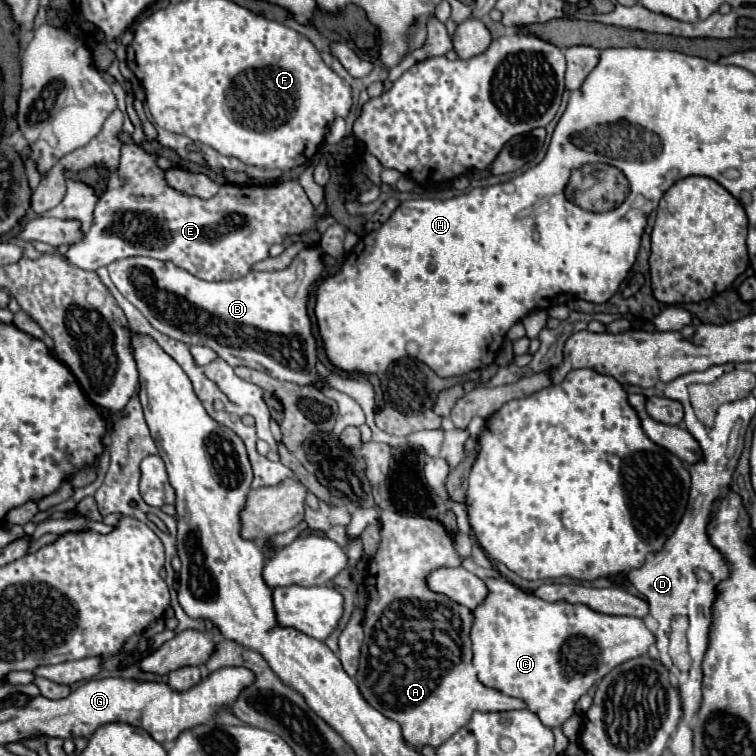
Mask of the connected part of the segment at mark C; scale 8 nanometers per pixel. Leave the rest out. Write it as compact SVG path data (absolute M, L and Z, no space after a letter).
M506 578L486 580L488 598L474 610L472 626L472 652L474 668L482 684L498 688L508 696L520 698L532 712L538 714L544 726L558 728L572 714L578 698L590 690L600 678L604 678L618 664L638 658L654 644L654 634L644 626L640 618L632 616L608 616L600 614L584 604L546 602L534 594L528 594L508 582Z

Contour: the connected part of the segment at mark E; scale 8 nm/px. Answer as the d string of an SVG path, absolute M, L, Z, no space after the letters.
M136 144L122 146L118 178L120 186L108 188L98 198L90 232L80 242L72 244L66 252L68 262L82 270L96 270L100 266L108 266L118 258L150 256L158 260L172 260L176 266L188 270L202 280L238 280L250 272L252 264L268 258L268 250L272 244L282 244L286 236L298 236L302 232L308 232L314 228L316 222L316 210L298 180L288 180L274 186L226 184L220 186L220 192L214 198L202 200L172 190L164 180L164 172L156 166L156 158L152 154L146 154Z

